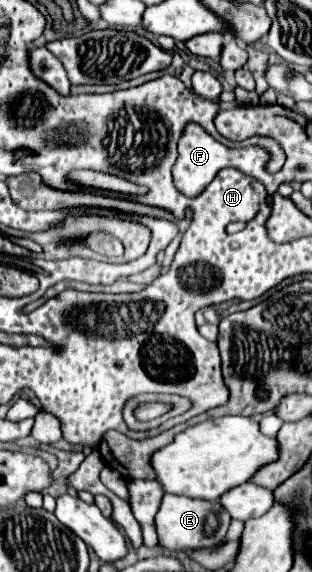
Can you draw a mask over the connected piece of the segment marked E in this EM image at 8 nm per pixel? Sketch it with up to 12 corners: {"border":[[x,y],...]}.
{"border":[[165,494],[155,516],[159,546],[217,546],[229,514],[219,502]]}

